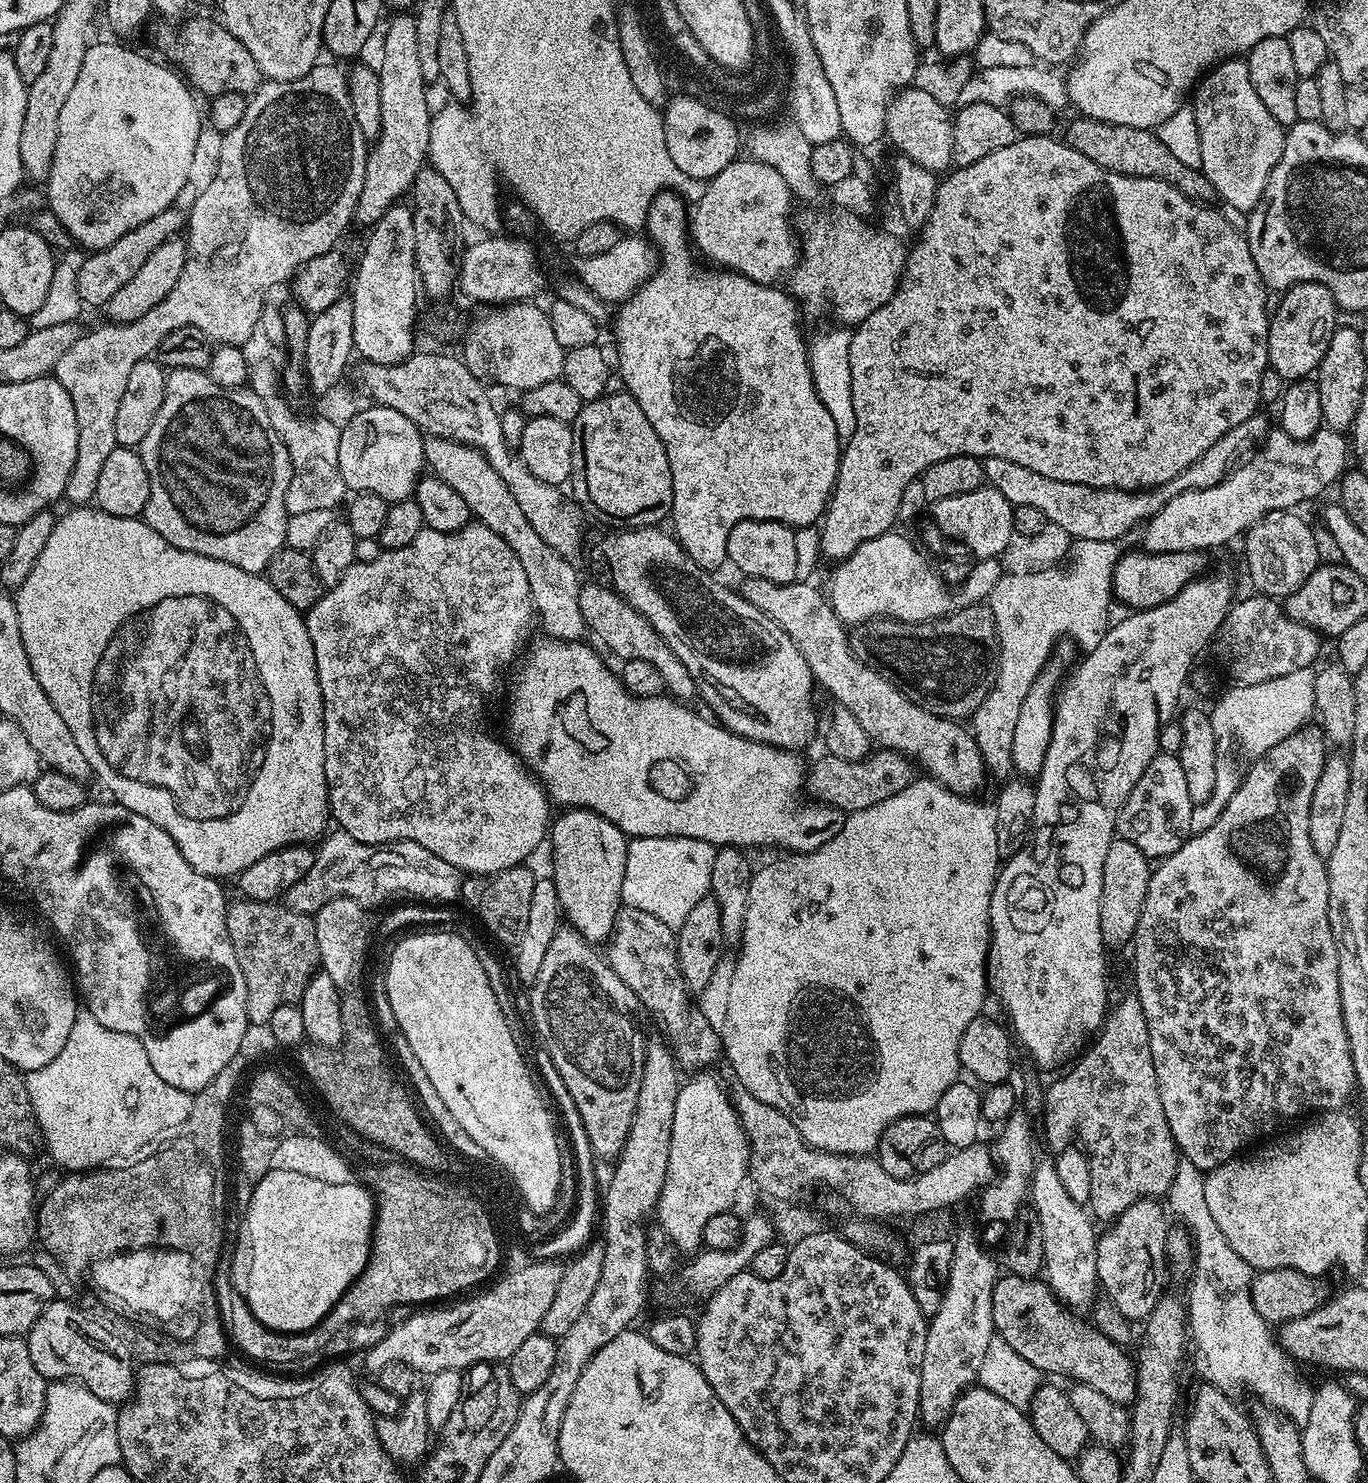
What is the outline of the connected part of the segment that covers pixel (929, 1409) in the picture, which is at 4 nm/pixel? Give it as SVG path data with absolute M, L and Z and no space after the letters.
M970 1229L954 1236L948 1281L943 1286L938 1314L930 1317L926 1334L926 1354L920 1367L919 1419L928 1424L943 1425L960 1393L973 1387L979 1378L981 1363L994 1335L992 1295L998 1279L997 1261L989 1249Z

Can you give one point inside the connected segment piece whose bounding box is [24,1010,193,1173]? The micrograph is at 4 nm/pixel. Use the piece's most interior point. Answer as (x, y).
(100, 1097)

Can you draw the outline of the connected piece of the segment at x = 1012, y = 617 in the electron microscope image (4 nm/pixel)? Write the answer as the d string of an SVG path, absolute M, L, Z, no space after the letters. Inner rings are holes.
M1129 535L1120 539L1075 539L1066 558L1071 566L1068 571L1057 566L1028 574L1005 573L1005 576L999 580L989 596L988 605L995 614L997 635L1000 638L1000 673L992 688L1000 688L1000 696L1004 696L1004 700L1008 700L1008 696L1020 696L1020 702L1025 701L1030 686L1048 664L1057 647L1056 642L1062 634L1076 640L1085 653L1092 652L1102 642L1112 625L1110 606L1114 604L1115 568L1121 557L1133 547L1131 540ZM1020 648L1044 648L1044 656L1040 656L1040 664L1036 664L1036 672L1032 672L1032 676L1024 676L1024 672L1028 672L1028 664L1024 664L1024 656L1020 656ZM1020 680L1028 680L1028 684L1024 684L1024 688L1016 688Z

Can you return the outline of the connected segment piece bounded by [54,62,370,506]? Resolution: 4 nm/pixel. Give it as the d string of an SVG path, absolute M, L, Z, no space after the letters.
M317 63L315 68L311 68L305 76L297 80L265 79L260 87L247 97L248 105L246 114L242 114L242 122L238 122L238 126L234 126L234 130L223 133L219 137L220 161L216 164L216 173L213 174L212 181L197 194L196 201L192 204L192 212L190 208L186 216L188 257L186 266L182 266L182 275L178 277L174 290L170 290L170 294L166 294L166 298L162 298L162 302L158 302L158 306L154 306L154 310L142 314L142 318L134 318L129 324L104 322L101 328L96 328L93 332L85 331L74 342L74 346L70 346L70 350L66 350L66 354L62 354L62 358L58 358L58 366L54 375L56 381L66 390L66 394L70 394L78 418L78 458L74 462L74 470L70 470L70 478L66 478L63 495L73 506L84 506L95 501L98 477L102 475L102 465L110 455L110 450L118 447L114 438L114 422L118 418L118 406L122 402L122 393L126 391L126 378L130 378L130 370L134 370L134 366L138 366L140 360L148 360L155 353L162 338L166 338L166 334L170 334L170 330L178 330L182 326L198 326L198 330L202 330L202 334L209 336L213 342L246 345L245 343L254 332L257 333L260 327L260 315L262 315L265 303L270 296L268 291L275 284L282 283L283 280L291 281L306 262L333 251L339 245L336 243L339 242L340 235L347 230L348 223L350 225L353 223L358 194L362 194L362 182L366 174L366 162L370 148L362 130L358 130L358 122L354 122L354 110L350 106L347 75L343 71L340 73L334 65L324 63Z

